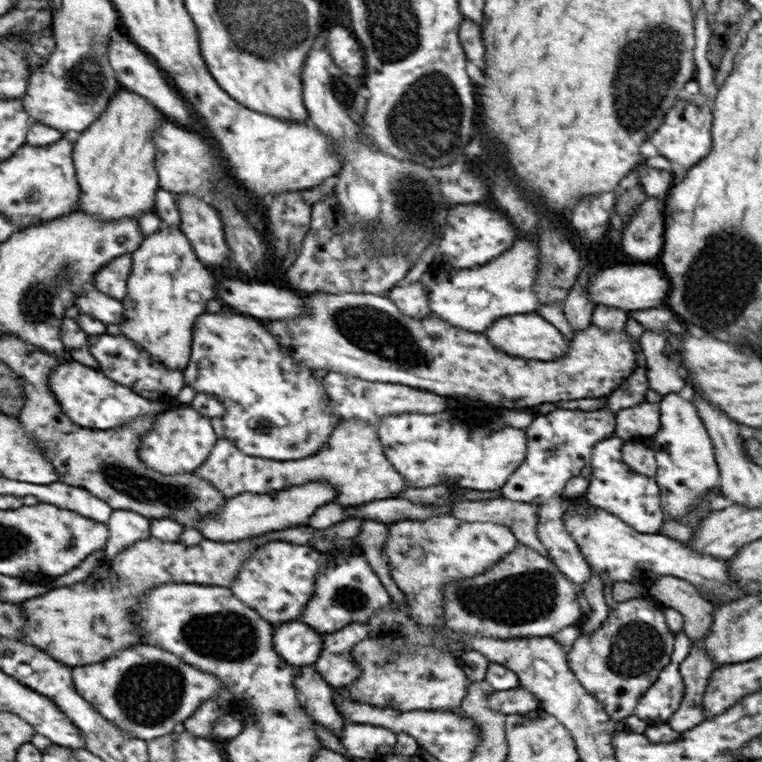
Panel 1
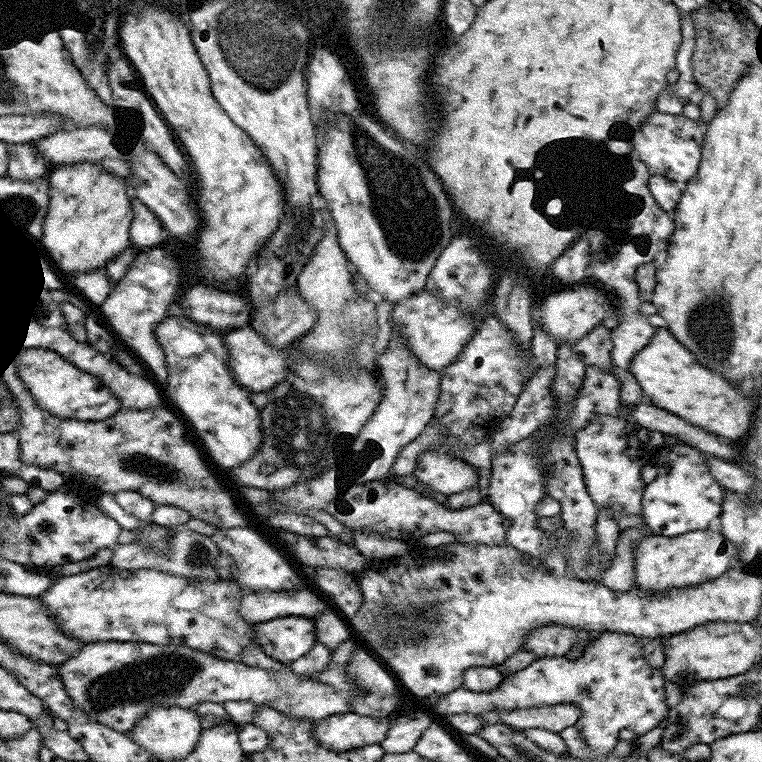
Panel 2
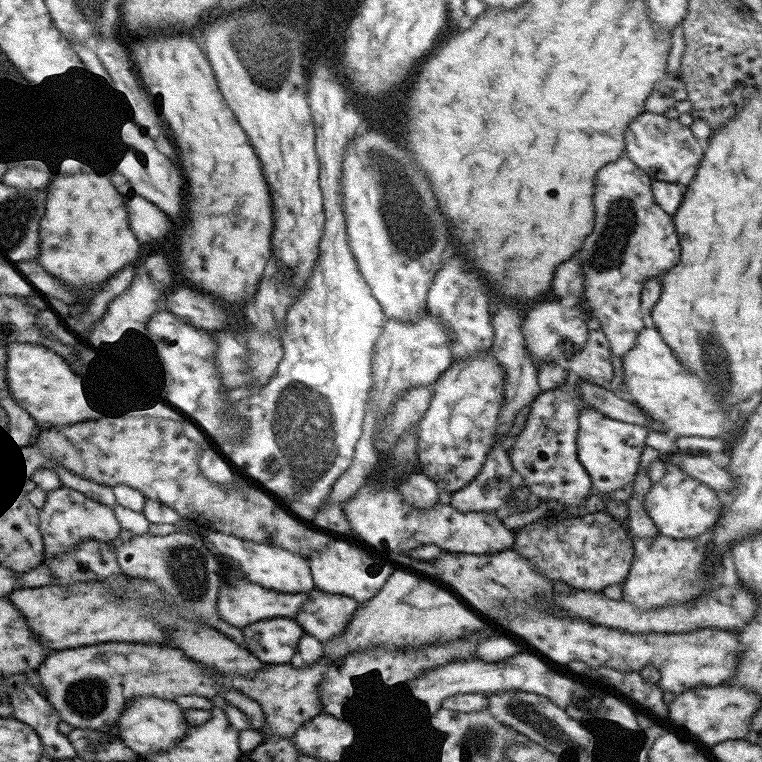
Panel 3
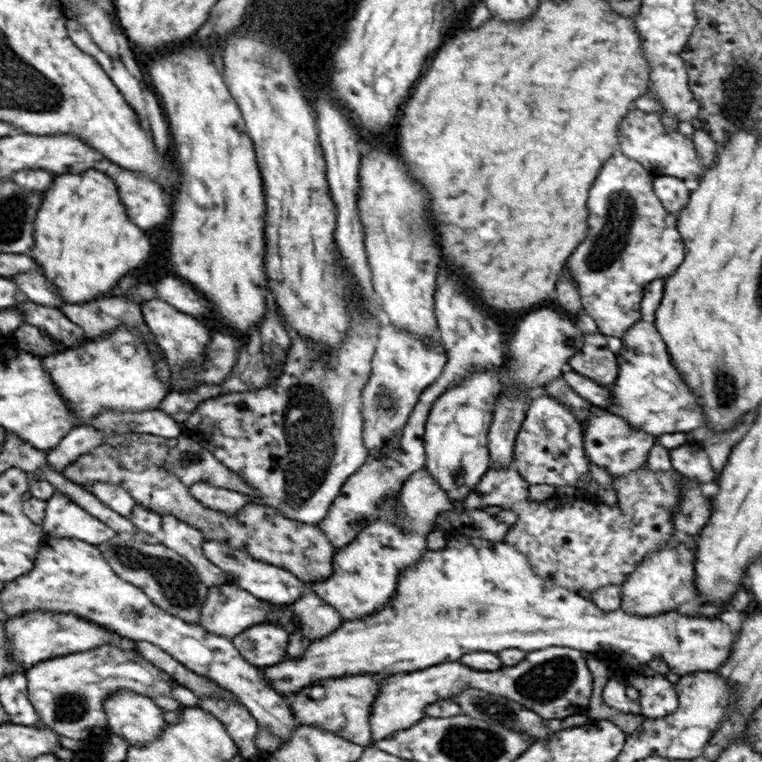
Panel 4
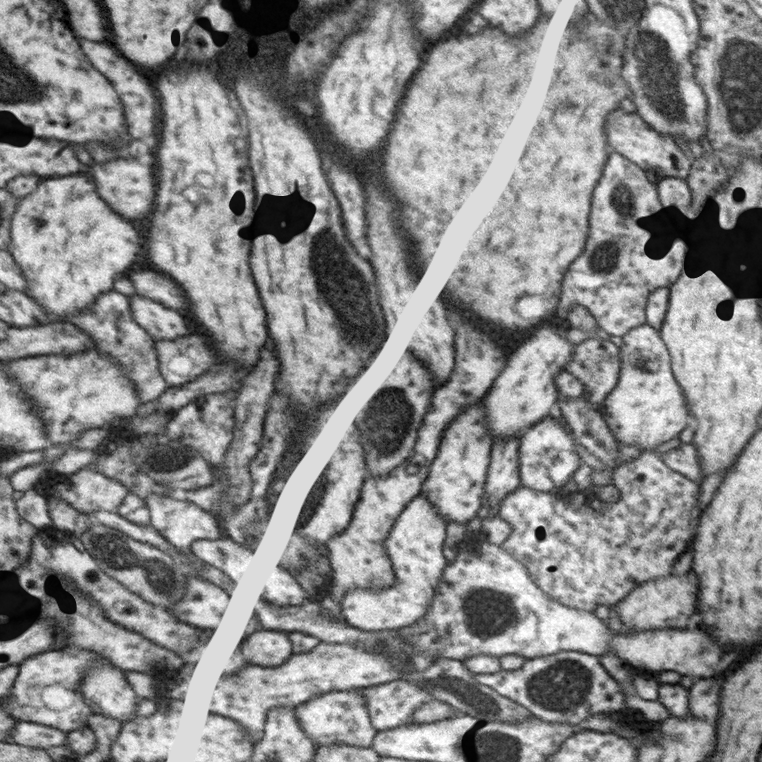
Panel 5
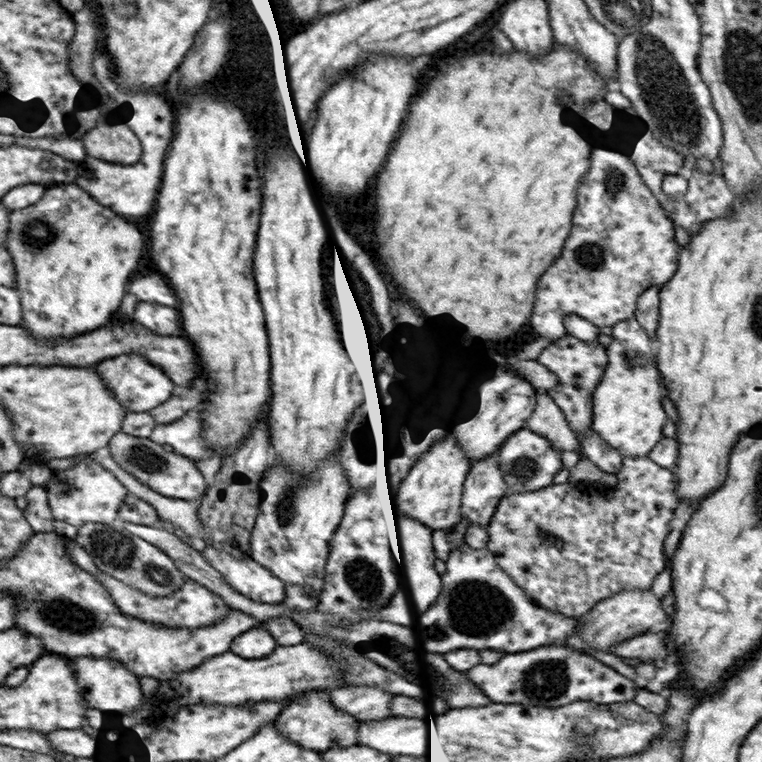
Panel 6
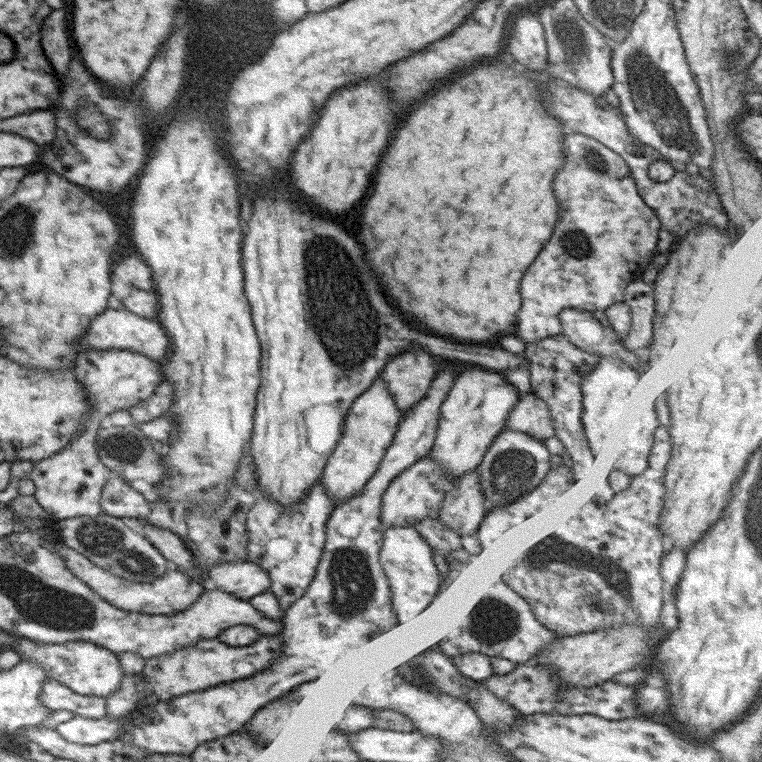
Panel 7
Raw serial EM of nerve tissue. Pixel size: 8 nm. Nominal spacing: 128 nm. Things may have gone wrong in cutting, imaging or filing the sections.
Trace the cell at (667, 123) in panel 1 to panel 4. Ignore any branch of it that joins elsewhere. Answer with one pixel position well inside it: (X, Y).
(643, 137)

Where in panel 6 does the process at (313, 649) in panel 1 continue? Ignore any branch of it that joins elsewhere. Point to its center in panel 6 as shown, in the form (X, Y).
(257, 644)

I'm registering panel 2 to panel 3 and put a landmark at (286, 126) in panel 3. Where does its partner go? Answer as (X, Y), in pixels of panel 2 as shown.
(281, 128)

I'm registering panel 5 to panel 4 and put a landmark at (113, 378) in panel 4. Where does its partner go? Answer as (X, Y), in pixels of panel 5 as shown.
(105, 374)

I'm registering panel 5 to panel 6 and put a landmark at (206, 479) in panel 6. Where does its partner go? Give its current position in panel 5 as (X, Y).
(199, 475)

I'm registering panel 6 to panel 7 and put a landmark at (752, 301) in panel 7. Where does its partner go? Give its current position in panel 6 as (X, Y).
(741, 288)

